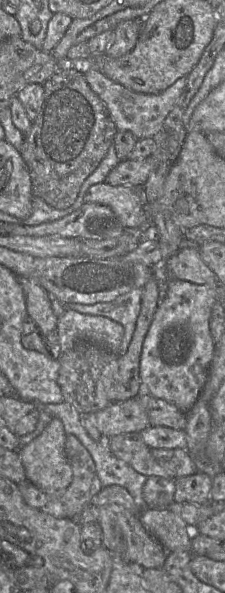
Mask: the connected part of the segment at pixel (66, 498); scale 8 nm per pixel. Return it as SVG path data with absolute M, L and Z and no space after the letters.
M66 434L65 453L73 471L72 481L65 490L59 493L49 494L37 488L28 480L18 484L18 489L25 503L30 507L56 518L75 519L88 505L91 504L92 497L103 487L96 473L96 467L91 455L73 434Z

